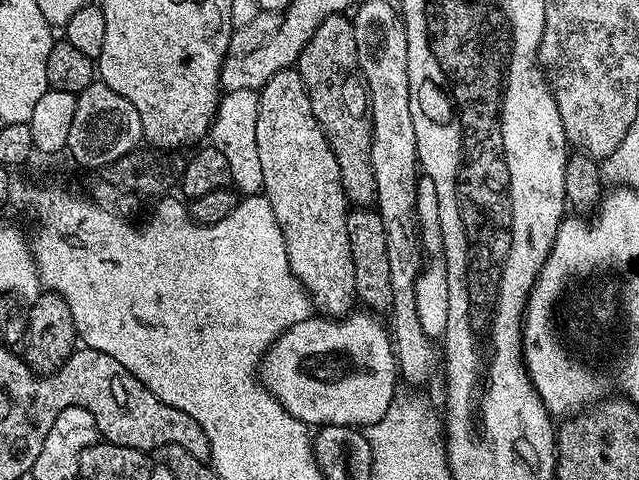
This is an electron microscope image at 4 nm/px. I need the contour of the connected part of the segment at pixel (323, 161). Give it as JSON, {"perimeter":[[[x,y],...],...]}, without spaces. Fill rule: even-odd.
{"perimeter":[[[295,67],[284,68],[274,74],[258,93],[257,140],[264,179],[262,192],[267,196],[274,210],[274,218],[282,230],[290,270],[298,278],[298,282],[304,284],[308,297],[312,299],[313,309],[319,315],[343,318],[353,311],[356,287],[354,258],[350,258],[350,238],[346,226],[350,205],[340,181],[338,158],[334,150],[330,150],[330,142],[326,142],[326,134],[318,118],[312,113],[308,91]]]}

